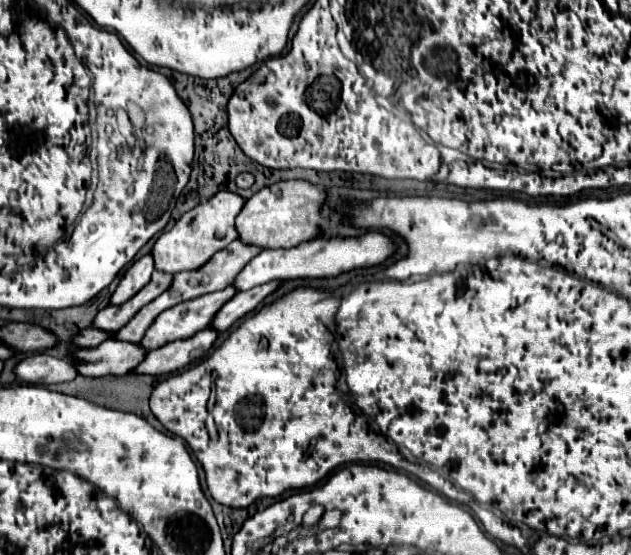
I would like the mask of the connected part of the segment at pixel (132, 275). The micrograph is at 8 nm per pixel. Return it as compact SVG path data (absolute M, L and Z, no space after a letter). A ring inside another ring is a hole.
M151 254L141 256L137 262L133 262L131 268L121 278L115 294L111 296L111 304L123 304L129 298L133 298L151 280L153 270L155 270L155 262Z

